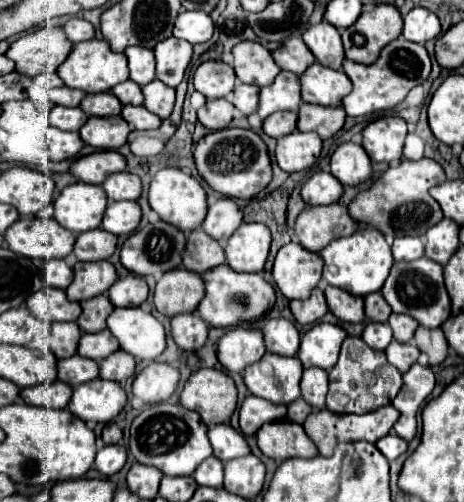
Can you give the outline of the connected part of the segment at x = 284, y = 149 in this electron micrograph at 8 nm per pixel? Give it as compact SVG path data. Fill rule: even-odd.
M296 130L278 140L276 162L284 172L292 174L292 172L310 168L318 160L320 152L322 152L320 136L314 136L314 132L302 134Z

